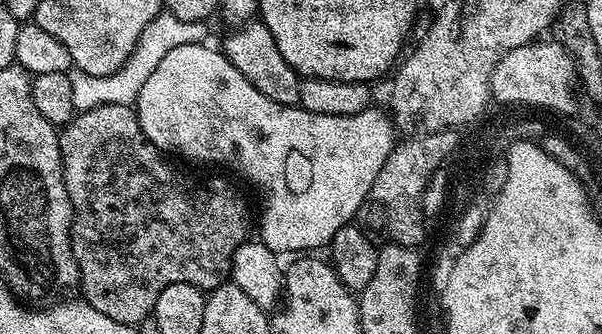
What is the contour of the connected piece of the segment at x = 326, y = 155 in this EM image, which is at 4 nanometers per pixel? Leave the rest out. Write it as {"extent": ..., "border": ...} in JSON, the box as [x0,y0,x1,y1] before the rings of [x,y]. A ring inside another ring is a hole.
{"extent":[133,43,397,252],"border":[[[204,43],[181,44],[177,49],[168,52],[167,56],[160,60],[157,68],[153,69],[143,86],[143,90],[136,96],[133,109],[139,117],[139,123],[143,129],[143,135],[149,138],[154,146],[168,155],[180,154],[181,157],[187,157],[191,162],[204,162],[207,166],[219,166],[224,162],[231,170],[237,173],[243,173],[257,189],[263,193],[263,219],[259,222],[261,240],[271,250],[284,252],[283,250],[299,250],[295,252],[315,252],[319,242],[330,244],[333,236],[341,232],[343,226],[352,225],[353,219],[359,213],[359,204],[365,200],[369,188],[373,188],[373,180],[377,180],[377,172],[381,172],[385,160],[389,160],[393,149],[391,142],[391,133],[396,133],[397,127],[391,121],[388,111],[375,110],[371,108],[362,110],[353,116],[321,116],[320,114],[306,113],[302,106],[279,106],[277,100],[264,98],[263,93],[253,88],[245,80],[245,76],[239,74],[237,68],[231,66],[229,59],[223,56],[222,49],[206,50],[208,47]]]}

